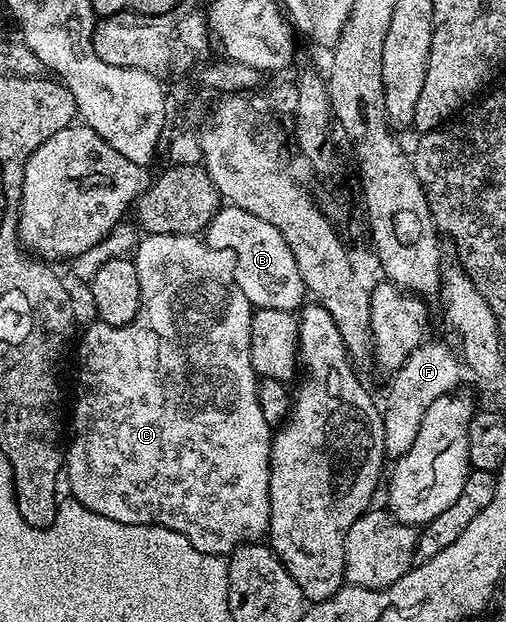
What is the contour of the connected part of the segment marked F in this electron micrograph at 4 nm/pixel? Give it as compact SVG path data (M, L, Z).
M421 342L411 351L404 364L391 376L392 384L388 387L388 396L382 402L382 418L384 421L384 449L389 456L404 455L414 437L418 434L423 414L430 408L436 398L449 394L460 375L461 364L448 352L444 343Z

